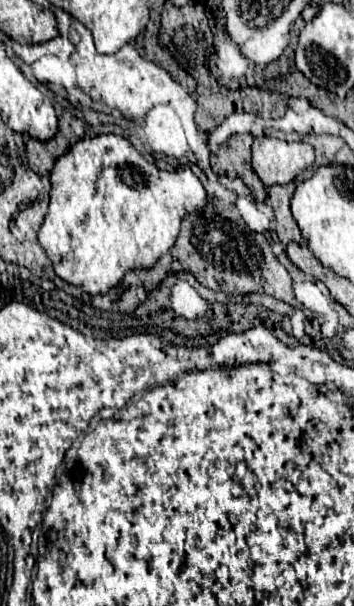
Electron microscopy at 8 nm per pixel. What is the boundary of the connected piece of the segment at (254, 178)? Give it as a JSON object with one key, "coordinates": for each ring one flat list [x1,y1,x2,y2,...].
{"coordinates":[[234,135,228,141,228,147,230,147,230,157,232,157,232,163,234,163,238,177,250,189,256,203,264,203,266,195,268,195,266,187,250,167,250,145,252,145,252,141,254,141,252,135]]}

